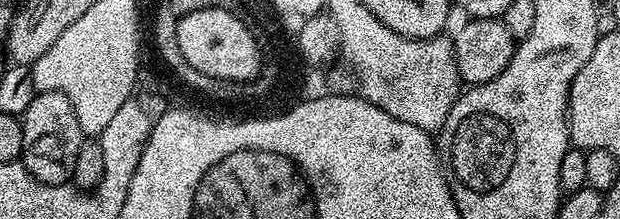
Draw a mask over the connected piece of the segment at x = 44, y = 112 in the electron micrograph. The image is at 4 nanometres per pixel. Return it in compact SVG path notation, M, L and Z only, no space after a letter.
M36 92L33 102L24 110L23 155L21 163L29 175L52 186L63 186L71 180L77 150L81 150L84 134L77 122L73 102L60 92Z

